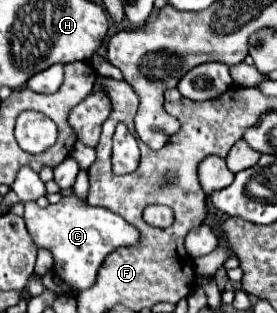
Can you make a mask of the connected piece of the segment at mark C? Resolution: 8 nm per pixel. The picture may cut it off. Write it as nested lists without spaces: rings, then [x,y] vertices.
[[[65,196],[47,208],[39,208],[37,202],[27,202],[23,218],[33,242],[53,254],[55,276],[75,292],[83,292],[93,286],[99,266],[113,250],[121,246],[137,246],[141,238],[139,230],[119,214],[113,214],[107,208],[83,204],[77,196]]]

